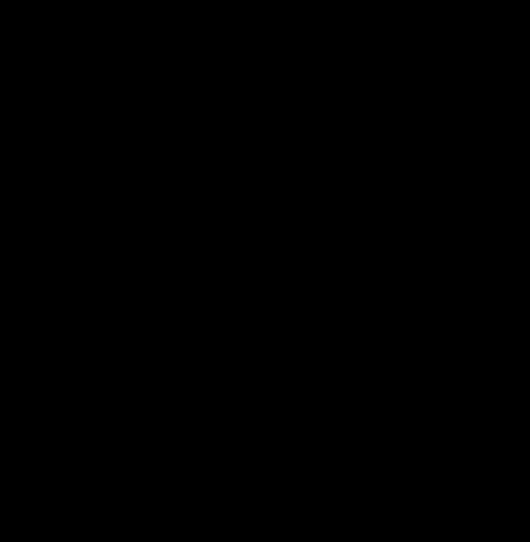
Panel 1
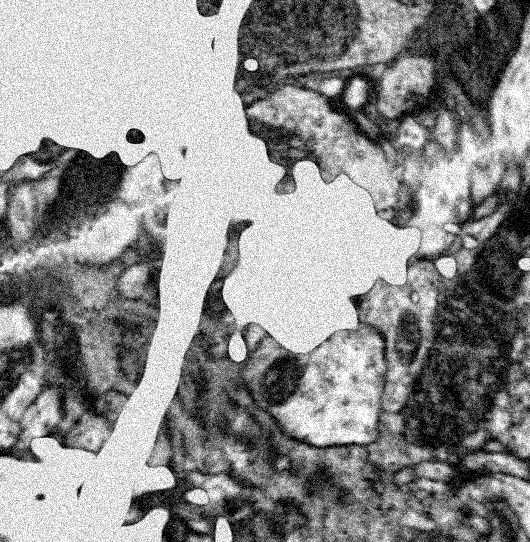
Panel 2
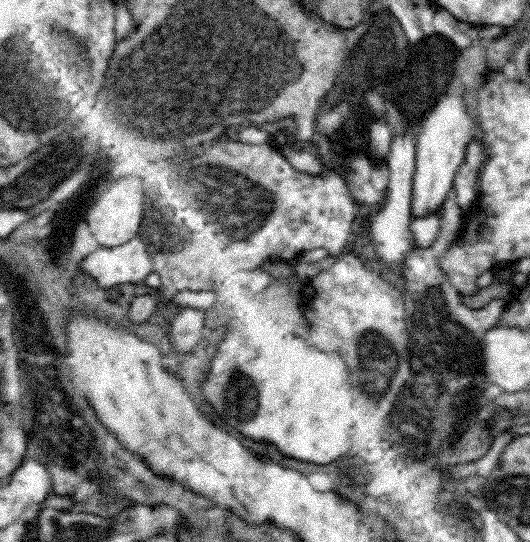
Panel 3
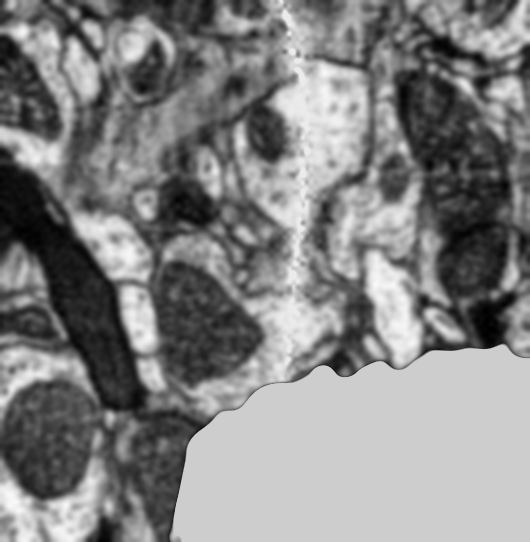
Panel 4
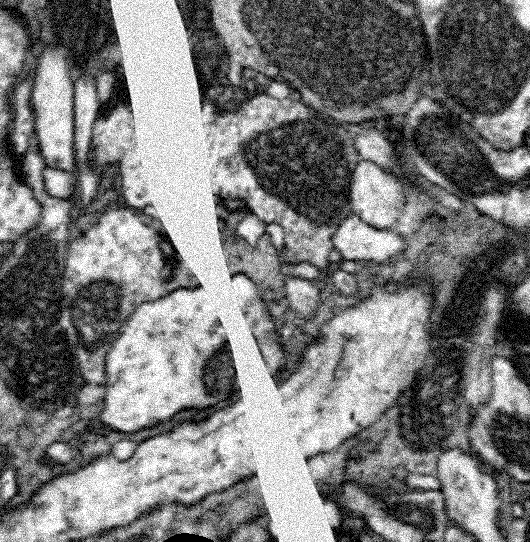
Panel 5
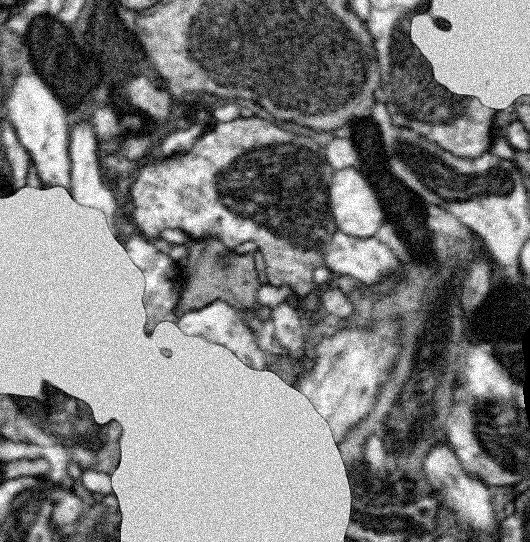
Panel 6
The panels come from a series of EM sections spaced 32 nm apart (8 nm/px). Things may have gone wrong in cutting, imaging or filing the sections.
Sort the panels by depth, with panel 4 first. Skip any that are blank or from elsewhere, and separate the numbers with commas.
4, 2, 6, 3, 5

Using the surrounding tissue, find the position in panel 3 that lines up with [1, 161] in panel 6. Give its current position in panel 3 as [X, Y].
[483, 179]

